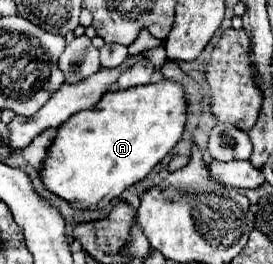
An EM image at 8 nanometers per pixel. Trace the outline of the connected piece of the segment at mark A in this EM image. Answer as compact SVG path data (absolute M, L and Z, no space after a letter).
M175 80L107 92L93 108L59 126L43 164L43 184L73 208L97 208L101 198L117 198L175 148L185 130L187 106L185 90Z

